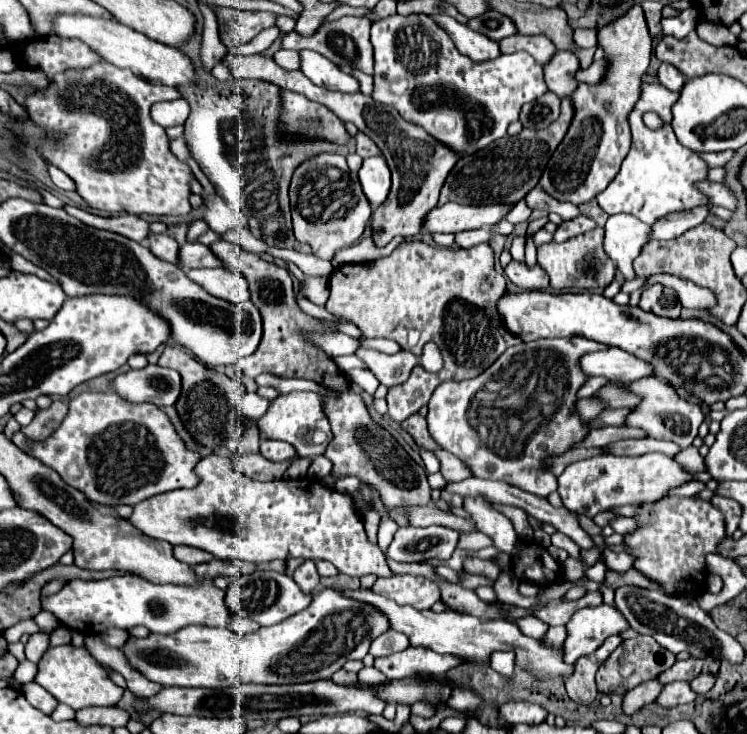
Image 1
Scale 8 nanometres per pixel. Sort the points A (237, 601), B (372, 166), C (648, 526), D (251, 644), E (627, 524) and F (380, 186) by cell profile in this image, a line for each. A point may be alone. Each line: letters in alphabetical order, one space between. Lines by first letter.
A
B F
C
D
E

